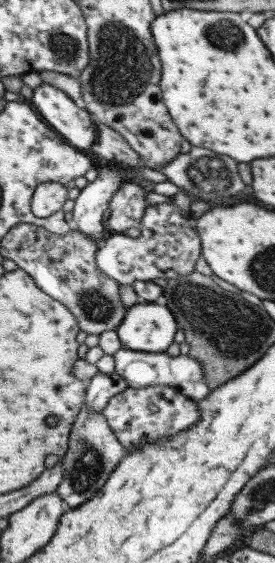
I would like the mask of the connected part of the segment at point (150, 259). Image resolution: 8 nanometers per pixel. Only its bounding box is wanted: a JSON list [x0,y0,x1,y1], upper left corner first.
[97,202,201,285]

